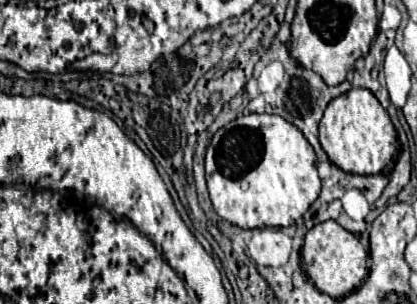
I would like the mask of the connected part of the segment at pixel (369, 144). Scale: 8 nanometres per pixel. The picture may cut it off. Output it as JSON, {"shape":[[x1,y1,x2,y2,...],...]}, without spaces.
{"shape":[[349,89,347,93,331,99,319,123,319,143,331,163,355,175,381,173,397,151,395,127,369,89]]}

